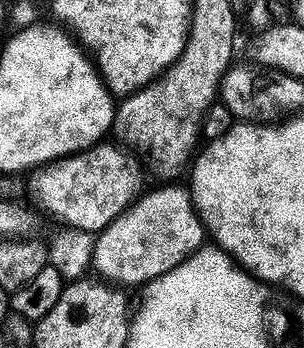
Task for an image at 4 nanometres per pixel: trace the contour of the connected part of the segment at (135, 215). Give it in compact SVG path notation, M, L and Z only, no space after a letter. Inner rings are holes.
M168 184L159 187L152 194L144 198L139 197L133 205L117 218L104 232L99 233L95 241L93 255L93 271L98 272L107 283L116 282L118 286L146 286L158 277L165 276L170 270L174 270L195 252L199 252L205 245L207 229L197 215L195 205L192 202L191 193L184 187L178 188L176 184Z

